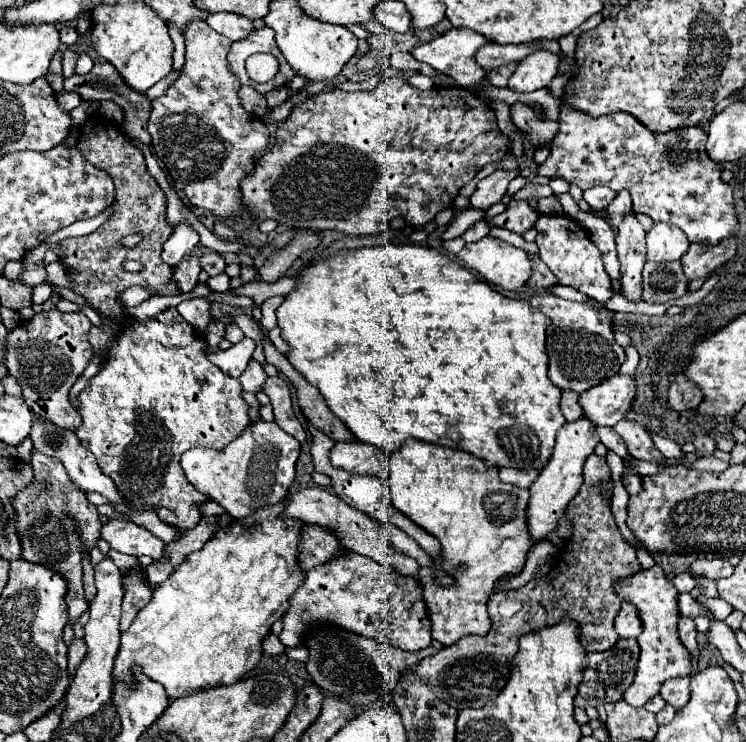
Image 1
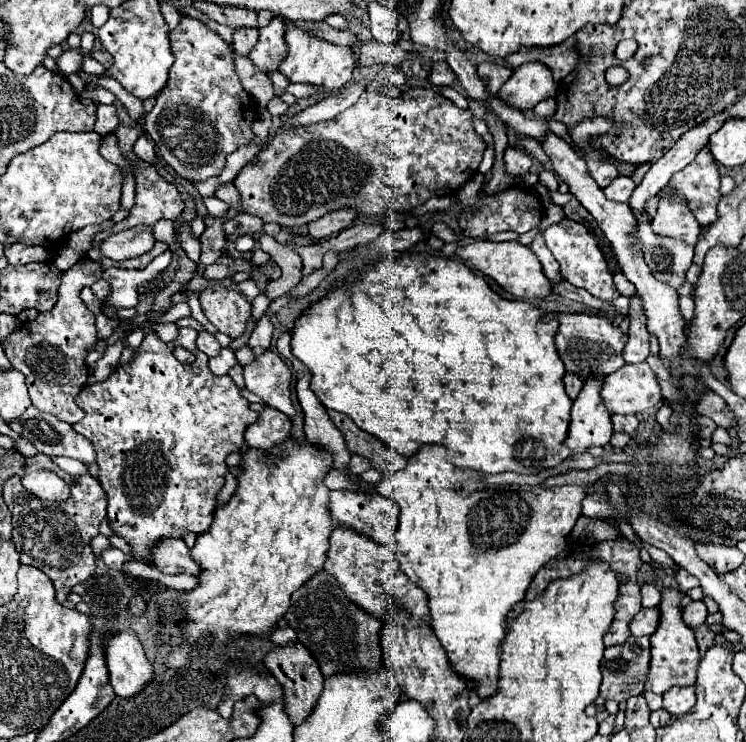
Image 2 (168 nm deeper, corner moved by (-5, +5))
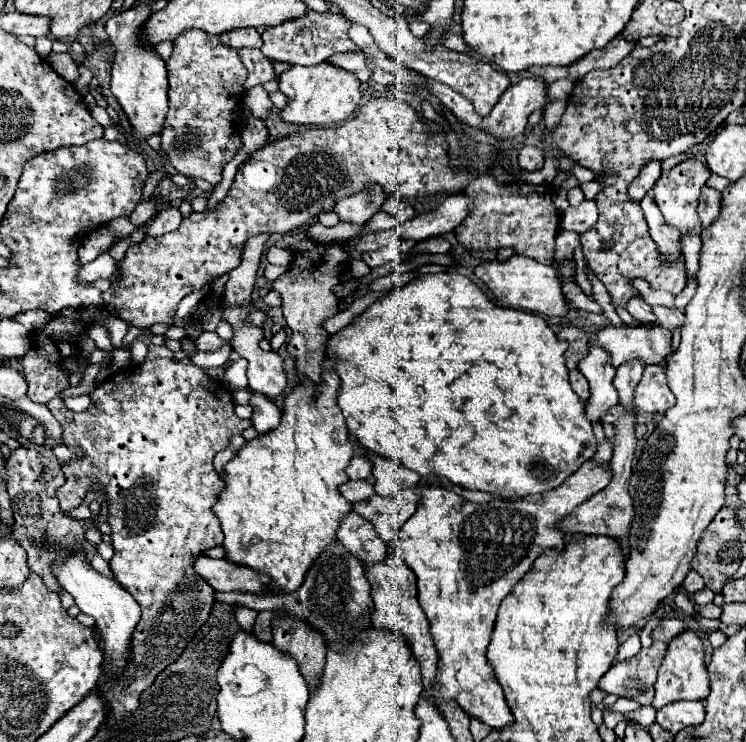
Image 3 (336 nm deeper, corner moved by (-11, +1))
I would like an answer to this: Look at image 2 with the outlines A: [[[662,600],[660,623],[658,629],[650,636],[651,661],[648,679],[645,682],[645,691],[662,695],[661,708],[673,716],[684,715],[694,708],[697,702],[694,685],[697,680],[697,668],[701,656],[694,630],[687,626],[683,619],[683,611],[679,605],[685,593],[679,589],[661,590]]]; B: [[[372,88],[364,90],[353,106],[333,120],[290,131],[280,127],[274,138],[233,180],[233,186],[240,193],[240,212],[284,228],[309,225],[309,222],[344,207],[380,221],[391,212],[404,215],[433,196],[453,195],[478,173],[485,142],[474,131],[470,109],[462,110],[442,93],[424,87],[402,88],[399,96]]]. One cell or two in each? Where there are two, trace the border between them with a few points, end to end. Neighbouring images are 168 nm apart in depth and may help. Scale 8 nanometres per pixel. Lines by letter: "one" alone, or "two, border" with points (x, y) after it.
A: two, border (692, 685), (670, 687), (662, 695)
B: one

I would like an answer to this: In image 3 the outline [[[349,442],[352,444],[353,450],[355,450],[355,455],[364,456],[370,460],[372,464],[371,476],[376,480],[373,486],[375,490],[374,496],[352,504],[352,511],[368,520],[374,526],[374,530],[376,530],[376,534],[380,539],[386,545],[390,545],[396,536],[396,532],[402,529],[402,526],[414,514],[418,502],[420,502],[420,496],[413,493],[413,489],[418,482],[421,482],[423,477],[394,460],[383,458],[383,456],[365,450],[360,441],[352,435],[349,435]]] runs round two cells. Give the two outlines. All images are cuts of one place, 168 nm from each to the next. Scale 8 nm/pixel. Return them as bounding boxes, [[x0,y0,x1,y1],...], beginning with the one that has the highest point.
[[349,435,423,497],[352,489,420,545]]

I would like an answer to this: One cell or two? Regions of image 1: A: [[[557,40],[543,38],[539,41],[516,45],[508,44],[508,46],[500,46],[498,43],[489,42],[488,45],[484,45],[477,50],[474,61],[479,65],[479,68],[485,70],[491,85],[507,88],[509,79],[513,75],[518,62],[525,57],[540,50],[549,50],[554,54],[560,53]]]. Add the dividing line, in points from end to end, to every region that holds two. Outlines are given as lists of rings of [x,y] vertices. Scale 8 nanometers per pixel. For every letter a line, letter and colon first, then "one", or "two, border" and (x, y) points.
A: two, border (517, 62), (507, 62), (487, 74)

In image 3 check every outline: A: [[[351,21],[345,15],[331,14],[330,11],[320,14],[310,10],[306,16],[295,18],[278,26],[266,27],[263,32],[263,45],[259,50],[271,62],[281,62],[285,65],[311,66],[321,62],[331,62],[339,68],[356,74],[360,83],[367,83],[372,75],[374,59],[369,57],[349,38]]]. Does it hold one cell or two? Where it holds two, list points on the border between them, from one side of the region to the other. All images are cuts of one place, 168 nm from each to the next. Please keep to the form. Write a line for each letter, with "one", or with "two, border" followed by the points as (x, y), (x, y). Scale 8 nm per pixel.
A: two, border (359, 50), (336, 52), (327, 60)

